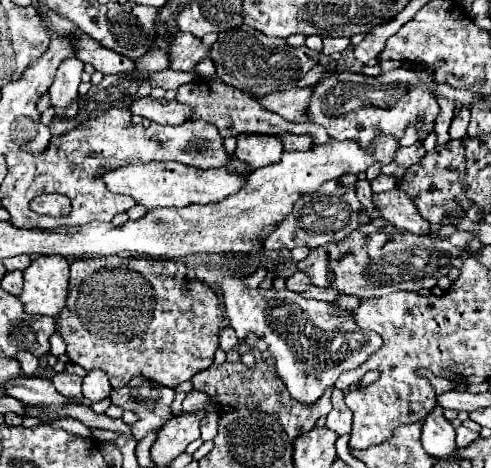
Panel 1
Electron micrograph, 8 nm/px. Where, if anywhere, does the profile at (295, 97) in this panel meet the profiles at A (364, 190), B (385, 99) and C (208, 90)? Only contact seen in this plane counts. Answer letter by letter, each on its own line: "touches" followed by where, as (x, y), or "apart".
A: apart
B: touches (310, 103)
C: touches (281, 115)

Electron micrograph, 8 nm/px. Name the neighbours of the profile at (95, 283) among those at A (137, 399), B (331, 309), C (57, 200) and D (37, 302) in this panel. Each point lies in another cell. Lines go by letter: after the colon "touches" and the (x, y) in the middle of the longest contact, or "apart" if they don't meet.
A: touches (134, 378)
B: touches (224, 315)
C: apart
D: touches (68, 290)

